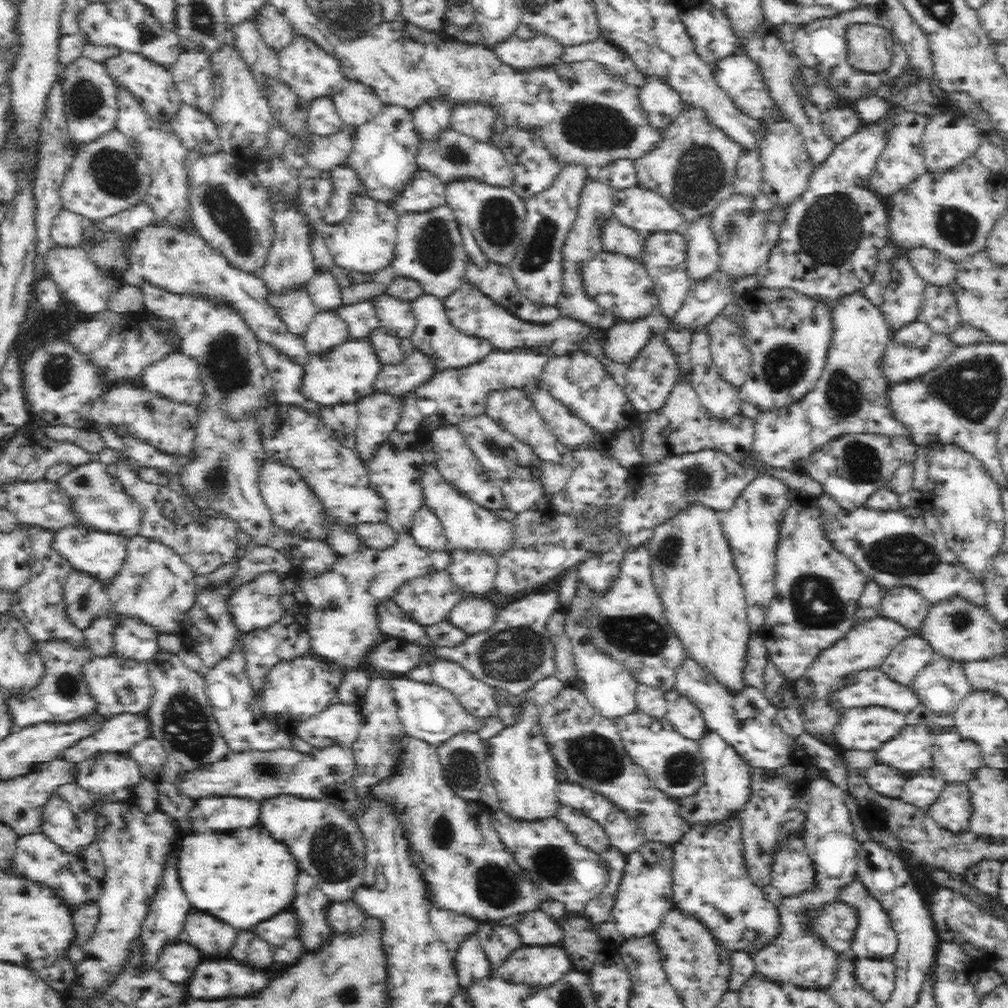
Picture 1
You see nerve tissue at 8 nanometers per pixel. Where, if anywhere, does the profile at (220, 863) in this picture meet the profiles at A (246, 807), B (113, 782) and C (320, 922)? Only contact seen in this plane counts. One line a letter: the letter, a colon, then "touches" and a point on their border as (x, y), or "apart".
A: touches (226, 829)
B: apart
C: touches (294, 887)

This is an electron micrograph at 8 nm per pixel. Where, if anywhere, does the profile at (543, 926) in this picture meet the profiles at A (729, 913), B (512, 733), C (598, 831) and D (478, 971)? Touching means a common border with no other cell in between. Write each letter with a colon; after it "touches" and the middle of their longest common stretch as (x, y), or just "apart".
A: apart
B: apart
C: apart
D: apart

